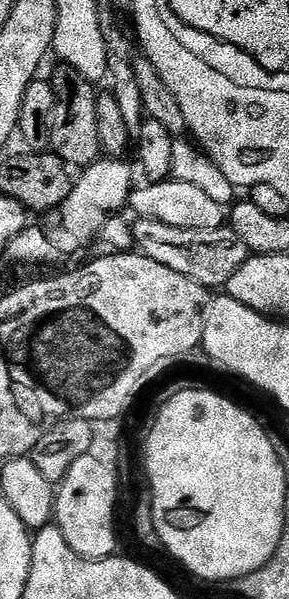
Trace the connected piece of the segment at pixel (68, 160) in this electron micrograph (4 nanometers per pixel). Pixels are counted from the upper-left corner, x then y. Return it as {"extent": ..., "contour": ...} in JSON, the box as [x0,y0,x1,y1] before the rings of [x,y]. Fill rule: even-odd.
{"extent":[50,66,102,169],"contour":[[[57,66],[57,71],[50,75],[54,89],[56,104],[54,105],[54,137],[50,148],[72,169],[83,169],[102,158],[100,142],[98,141],[98,98],[97,88],[82,73],[72,67]]]}

